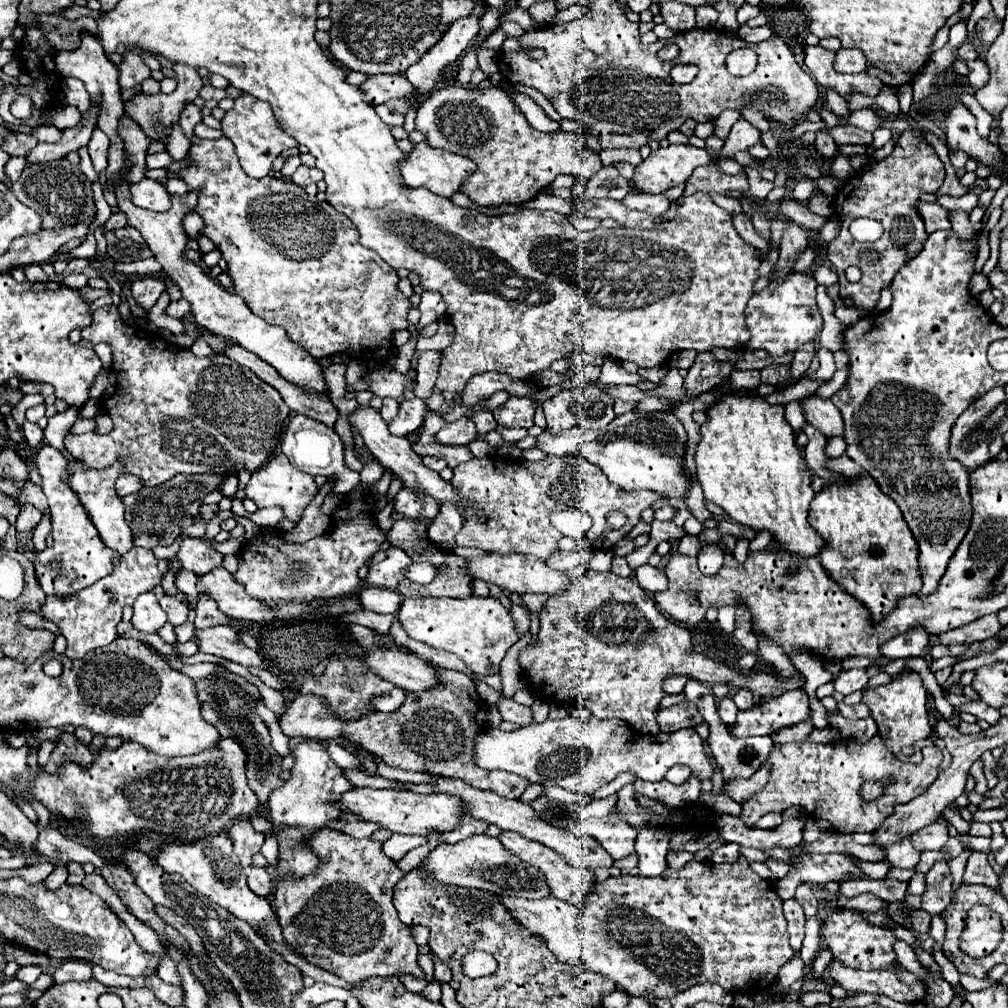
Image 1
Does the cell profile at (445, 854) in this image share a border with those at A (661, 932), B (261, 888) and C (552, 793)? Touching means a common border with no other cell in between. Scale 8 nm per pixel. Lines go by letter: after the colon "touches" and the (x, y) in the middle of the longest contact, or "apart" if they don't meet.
A: touches (524, 897)
B: apart
C: apart

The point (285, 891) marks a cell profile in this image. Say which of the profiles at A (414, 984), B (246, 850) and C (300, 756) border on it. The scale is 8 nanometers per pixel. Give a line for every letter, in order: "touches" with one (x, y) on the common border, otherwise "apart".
A: touches (410, 975)
B: apart
C: touches (312, 853)

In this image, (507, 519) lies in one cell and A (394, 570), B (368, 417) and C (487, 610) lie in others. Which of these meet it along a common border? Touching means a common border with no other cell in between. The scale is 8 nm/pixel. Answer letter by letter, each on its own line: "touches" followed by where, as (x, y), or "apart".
A: apart
B: touches (457, 490)
C: apart

